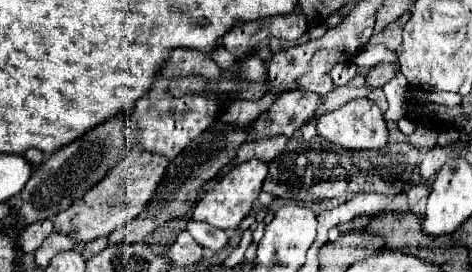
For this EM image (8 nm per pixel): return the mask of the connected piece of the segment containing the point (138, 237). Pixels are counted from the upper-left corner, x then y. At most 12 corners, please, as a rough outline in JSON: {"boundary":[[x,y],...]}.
{"boundary":[[130,220],[114,230],[108,238],[112,242],[142,242],[158,226]]}

